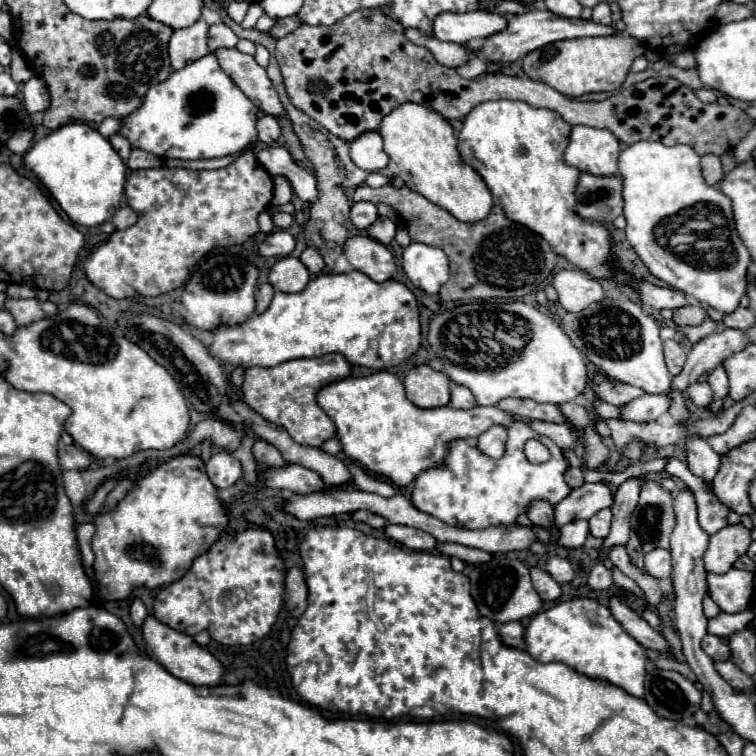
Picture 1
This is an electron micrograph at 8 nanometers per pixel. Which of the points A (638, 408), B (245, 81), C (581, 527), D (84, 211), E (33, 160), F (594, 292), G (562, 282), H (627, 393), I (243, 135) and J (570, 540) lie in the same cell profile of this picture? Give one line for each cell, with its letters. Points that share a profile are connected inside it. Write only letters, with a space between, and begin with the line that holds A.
A
B
C J
D E
F G
H
I

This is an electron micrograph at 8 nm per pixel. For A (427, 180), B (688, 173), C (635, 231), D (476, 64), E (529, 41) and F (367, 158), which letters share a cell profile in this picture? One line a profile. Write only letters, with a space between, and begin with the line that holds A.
A
B C
D
E
F

